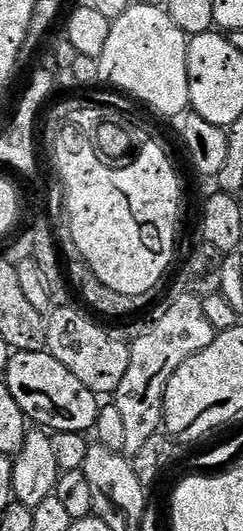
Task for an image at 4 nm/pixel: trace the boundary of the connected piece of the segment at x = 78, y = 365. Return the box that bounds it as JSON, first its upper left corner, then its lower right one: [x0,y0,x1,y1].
[47,305,130,394]

